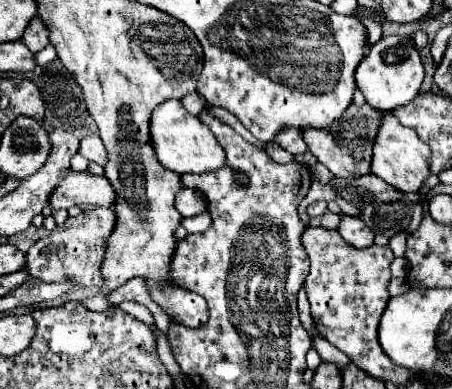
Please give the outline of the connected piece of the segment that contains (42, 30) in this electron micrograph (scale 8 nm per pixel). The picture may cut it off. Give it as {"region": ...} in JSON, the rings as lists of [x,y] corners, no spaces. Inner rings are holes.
{"region":[[[35,16],[31,20],[21,42],[27,44],[27,48],[31,48],[31,52],[39,52],[49,44],[49,28],[43,24],[43,20],[39,20],[39,16]]]}

